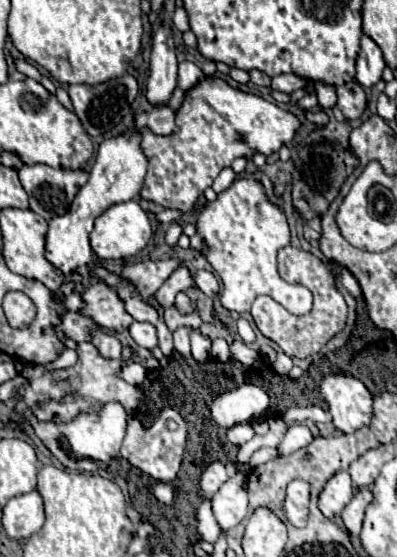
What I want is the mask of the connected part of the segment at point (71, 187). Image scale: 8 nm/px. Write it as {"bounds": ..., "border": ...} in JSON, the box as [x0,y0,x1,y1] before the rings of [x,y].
{"bounds":[17,164,89,220],"border":[[[25,164],[17,172],[23,188],[29,194],[29,208],[45,220],[63,216],[69,210],[77,190],[89,178],[85,168],[67,170],[51,168],[47,164]]]}

